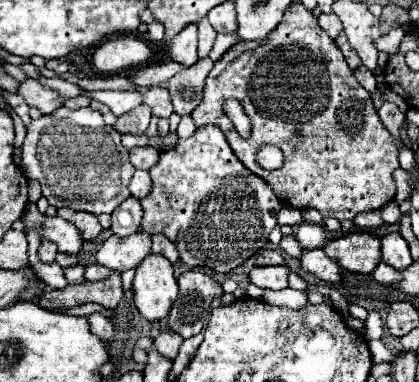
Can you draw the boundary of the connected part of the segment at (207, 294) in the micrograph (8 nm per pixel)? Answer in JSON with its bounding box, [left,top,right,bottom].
[168,271,224,339]

